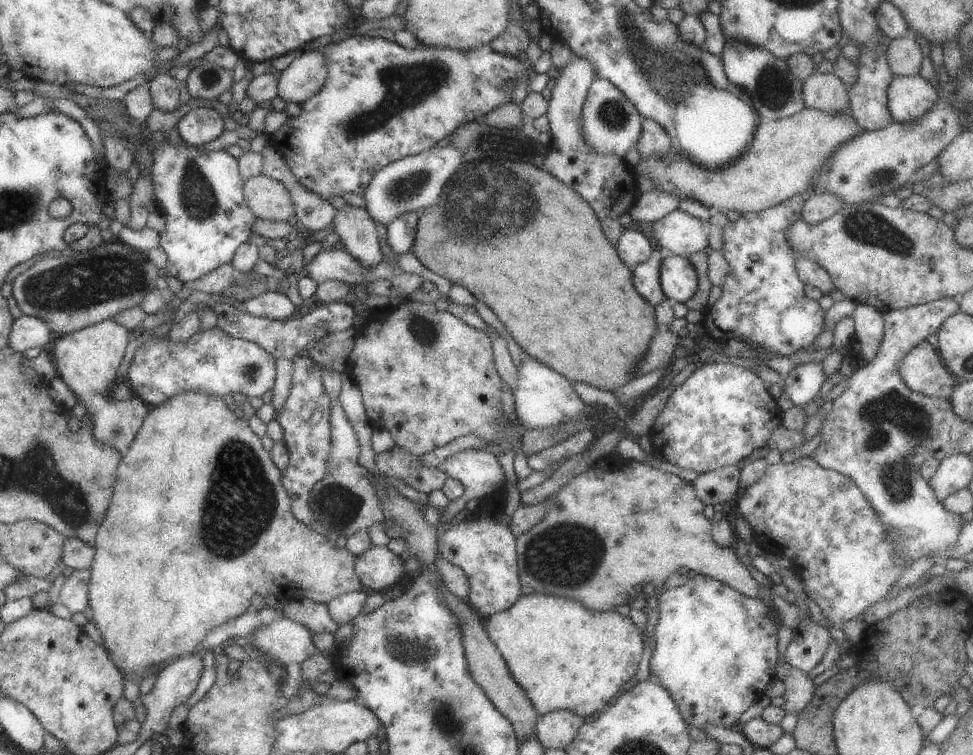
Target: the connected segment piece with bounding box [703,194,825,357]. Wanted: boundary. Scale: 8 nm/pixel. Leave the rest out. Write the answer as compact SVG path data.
M797 194L775 206L759 210L759 212L743 212L734 222L725 222L721 234L720 254L727 262L727 276L721 282L721 296L711 306L703 310L707 330L721 330L729 334L729 338L742 340L749 346L759 345L771 357L785 357L800 349L807 349L815 342L823 331L825 310L818 302L806 298L803 292L803 282L795 274L795 254L787 244L787 226L800 217L800 211L805 202L805 196Z

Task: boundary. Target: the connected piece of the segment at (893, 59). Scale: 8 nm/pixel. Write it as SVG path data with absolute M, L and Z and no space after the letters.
M910 34L893 38L885 50L887 65L892 76L918 75L923 54Z

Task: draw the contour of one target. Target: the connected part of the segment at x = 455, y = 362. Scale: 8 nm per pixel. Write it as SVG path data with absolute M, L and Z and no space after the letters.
M404 299L393 307L388 307L381 312L373 313L372 316L361 326L361 330L357 331L354 336L353 348L348 355L349 376L351 376L355 386L357 386L362 404L365 410L367 420L373 422L375 426L382 426L386 429L395 446L399 446L401 450L422 456L433 452L433 450L442 449L447 444L450 444L457 436L463 434L477 434L483 440L491 440L495 436L495 422L499 420L499 412L502 411L501 394L500 394L500 379L495 371L493 358L491 356L490 340L484 330L477 330L464 324L459 319L455 318L447 311L437 310L434 304L425 304L423 302Z

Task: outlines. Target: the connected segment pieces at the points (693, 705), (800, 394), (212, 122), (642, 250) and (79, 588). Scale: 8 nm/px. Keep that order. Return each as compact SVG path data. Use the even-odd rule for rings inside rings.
M695 573L695 576L691 576L683 586L668 588L667 590L665 589L663 592L660 592L659 596L656 596L653 604L659 608L659 616L657 616L657 624L653 626L655 646L653 646L653 654L651 654L651 659L649 660L650 678L669 692L669 696L671 696L671 700L673 700L685 725L688 724L700 731L703 731L705 724L722 727L724 729L731 728L731 724L737 722L737 718L741 716L741 712L743 713L746 709L764 697L765 689L767 685L772 682L774 677L773 666L778 658L776 649L776 630L775 624L773 624L771 618L769 618L771 614L769 614L769 608L767 608L766 603L758 598L745 597L738 594L735 590L732 590L727 586L727 584L723 584L723 582L715 580L715 578Z
M807 362L795 366L783 382L783 396L790 400L794 406L809 404L819 393L822 382L824 381L824 370L821 370L822 362Z
M195 108L181 116L175 130L185 144L199 147L222 134L223 120L221 114L211 108Z
M636 225L630 228L623 228L619 238L615 242L617 256L623 260L625 266L634 268L635 264L647 260L651 255L651 244L641 232L635 230Z
M71 571L57 594L57 604L65 606L70 613L82 613L88 607L88 577L90 571Z

